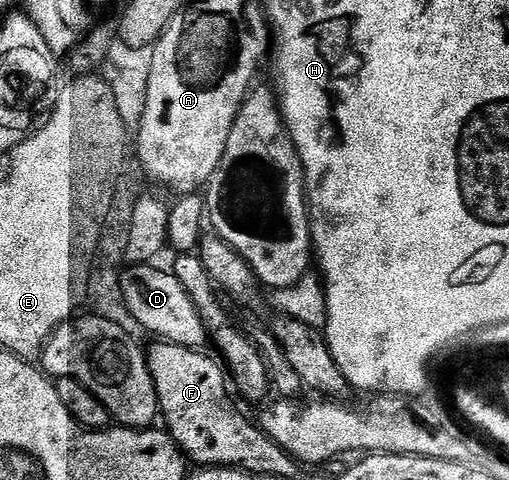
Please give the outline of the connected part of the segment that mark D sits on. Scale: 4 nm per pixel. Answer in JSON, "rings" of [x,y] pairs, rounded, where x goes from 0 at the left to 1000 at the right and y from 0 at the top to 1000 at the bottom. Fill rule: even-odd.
{"rings":[[[299,548],[265,550],[240,565],[244,648],[250,646],[261,656],[261,667],[273,681],[287,683],[297,698],[308,700],[301,704],[314,704],[318,710],[350,717],[361,725],[393,727],[403,700],[407,708],[407,675],[375,629],[369,598],[363,592],[356,594],[352,577],[301,556],[308,554]]]}

